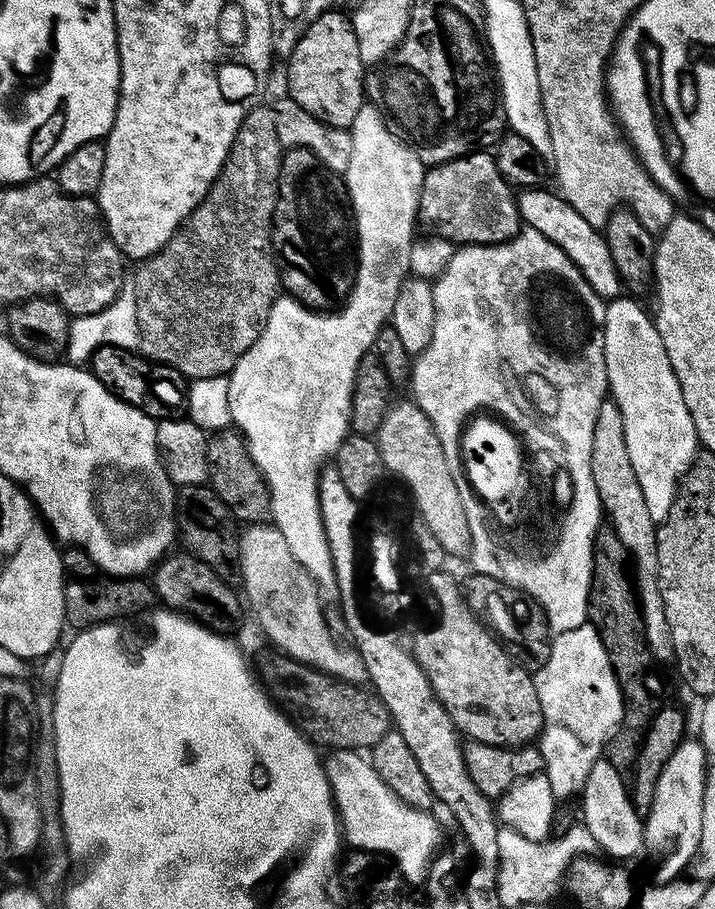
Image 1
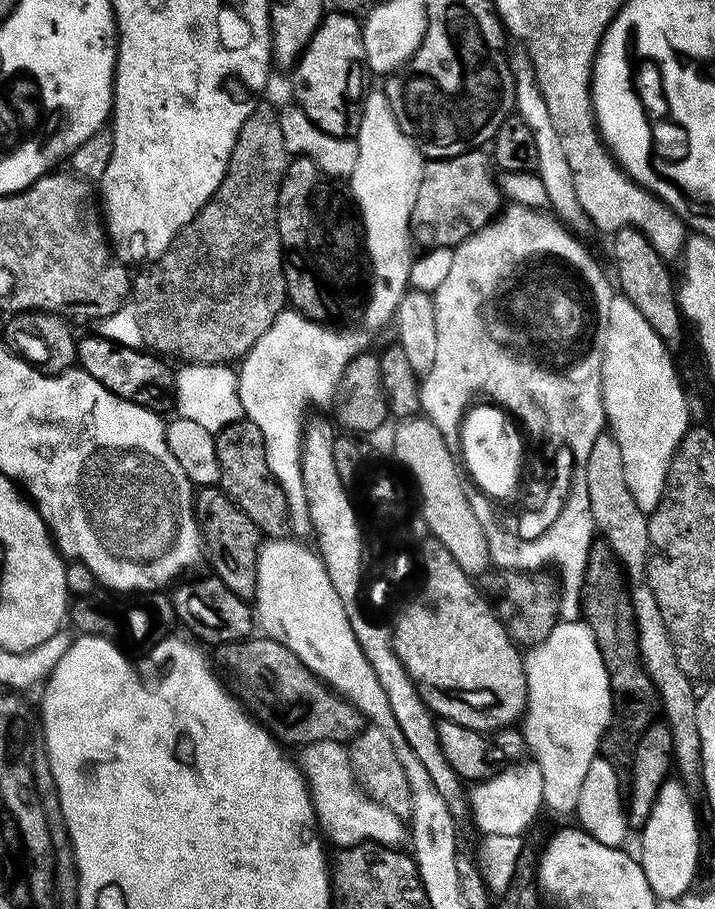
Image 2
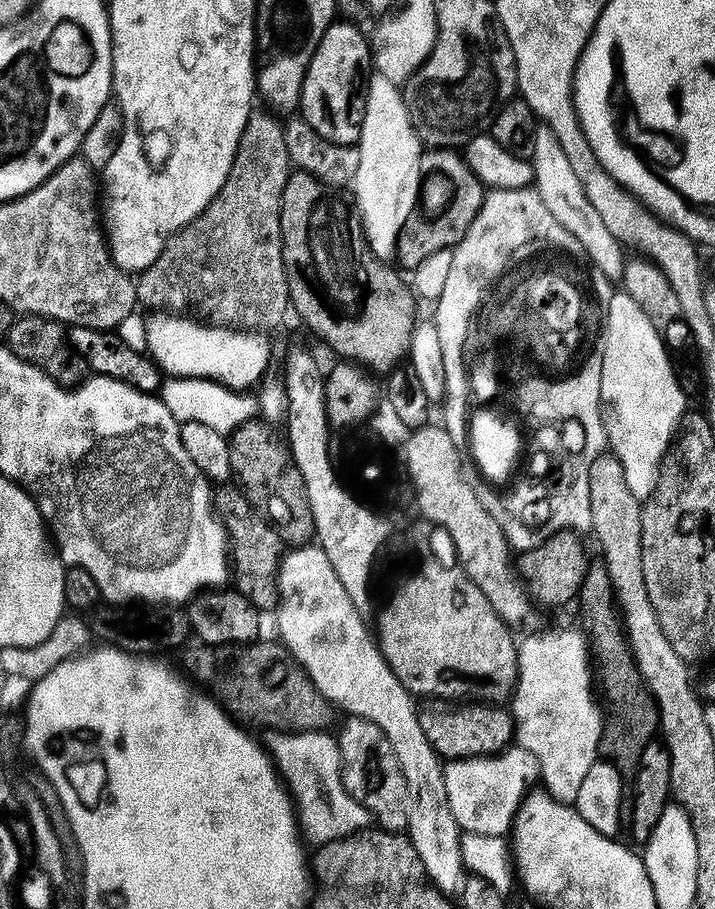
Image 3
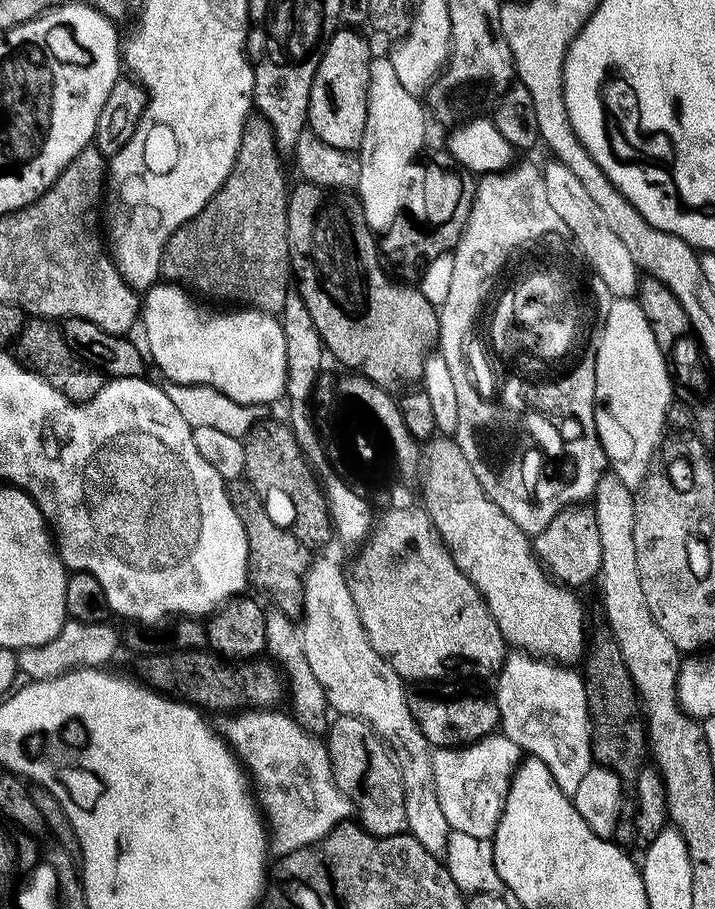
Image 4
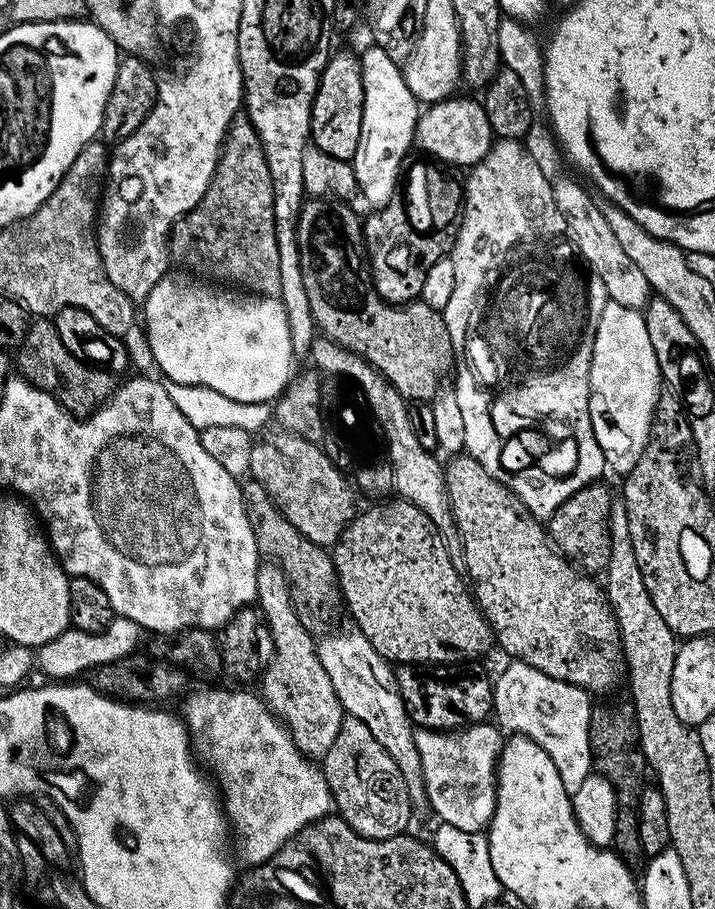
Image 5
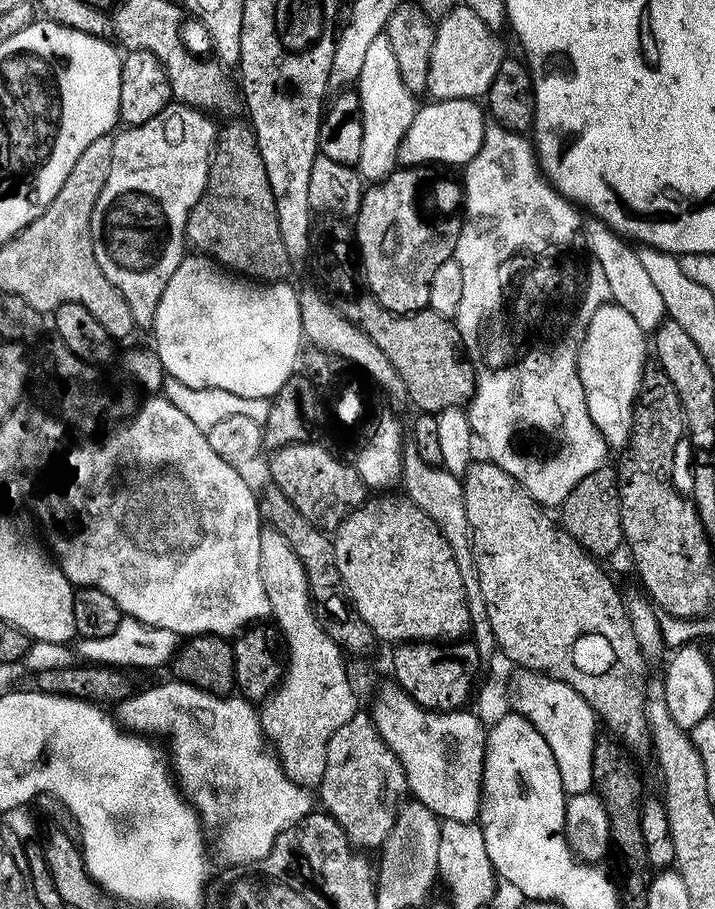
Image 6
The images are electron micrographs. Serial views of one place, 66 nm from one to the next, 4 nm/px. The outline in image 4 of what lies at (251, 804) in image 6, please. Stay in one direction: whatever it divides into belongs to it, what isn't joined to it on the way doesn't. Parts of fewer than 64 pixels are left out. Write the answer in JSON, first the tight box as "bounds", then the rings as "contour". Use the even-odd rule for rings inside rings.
{"bounds":[218,708,354,857],"contour":[[[249,708],[225,715],[228,717],[218,724],[220,735],[236,753],[254,785],[262,815],[270,829],[270,848],[277,857],[319,843],[338,825],[345,823],[354,812],[352,803],[346,798],[346,794],[342,794],[342,790],[338,790],[338,782],[334,782],[334,770],[330,766],[327,743],[319,735],[305,730],[287,711],[280,711],[271,708]]]}

